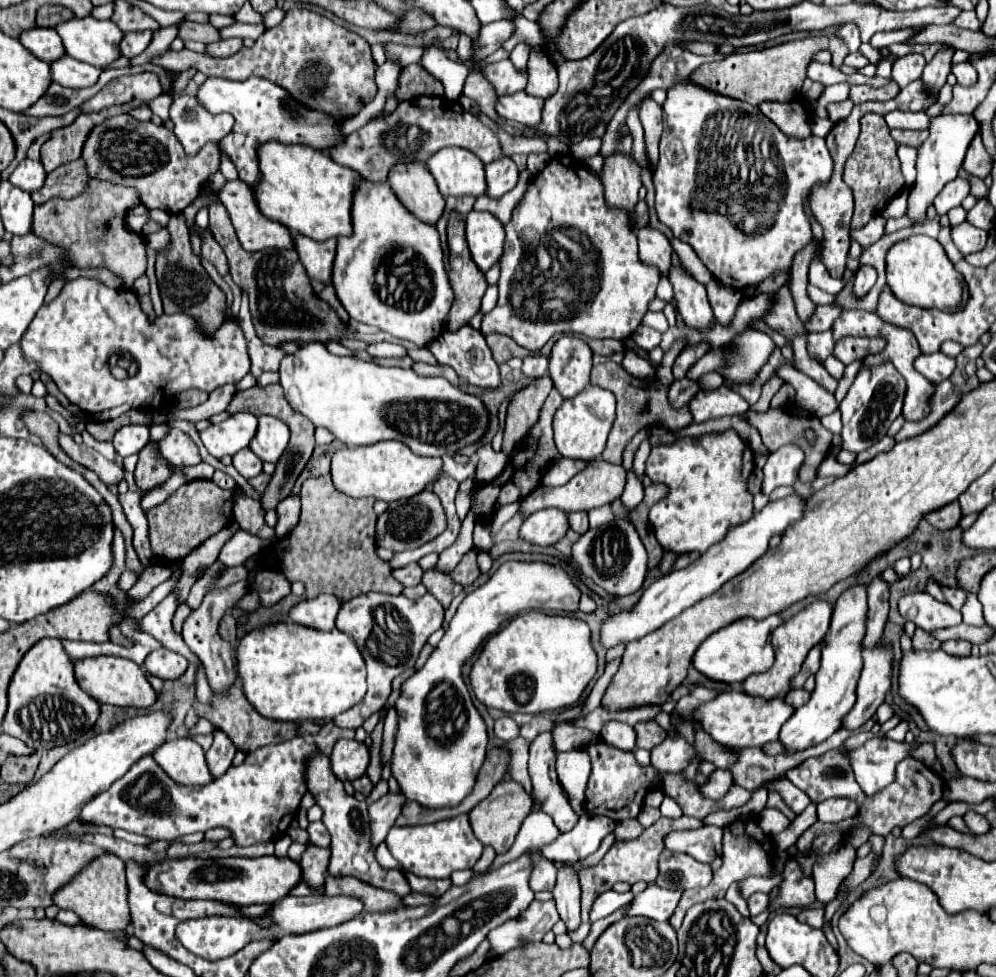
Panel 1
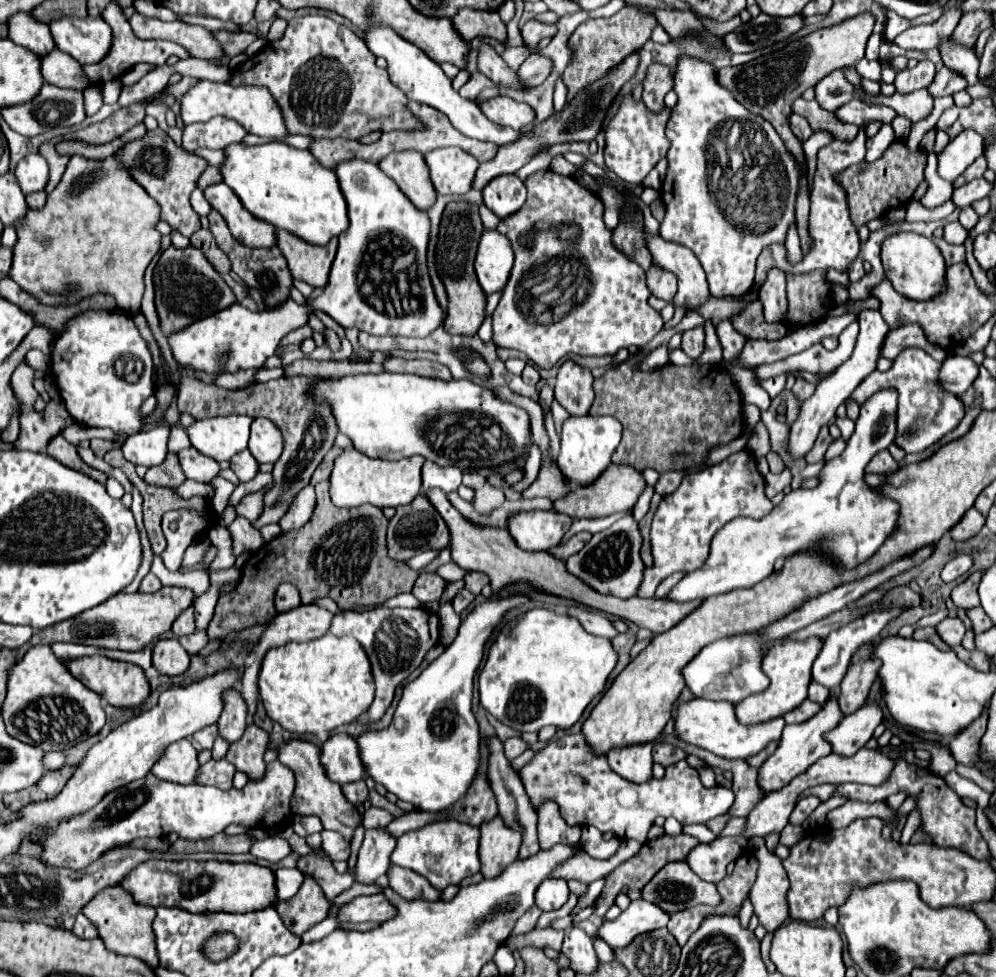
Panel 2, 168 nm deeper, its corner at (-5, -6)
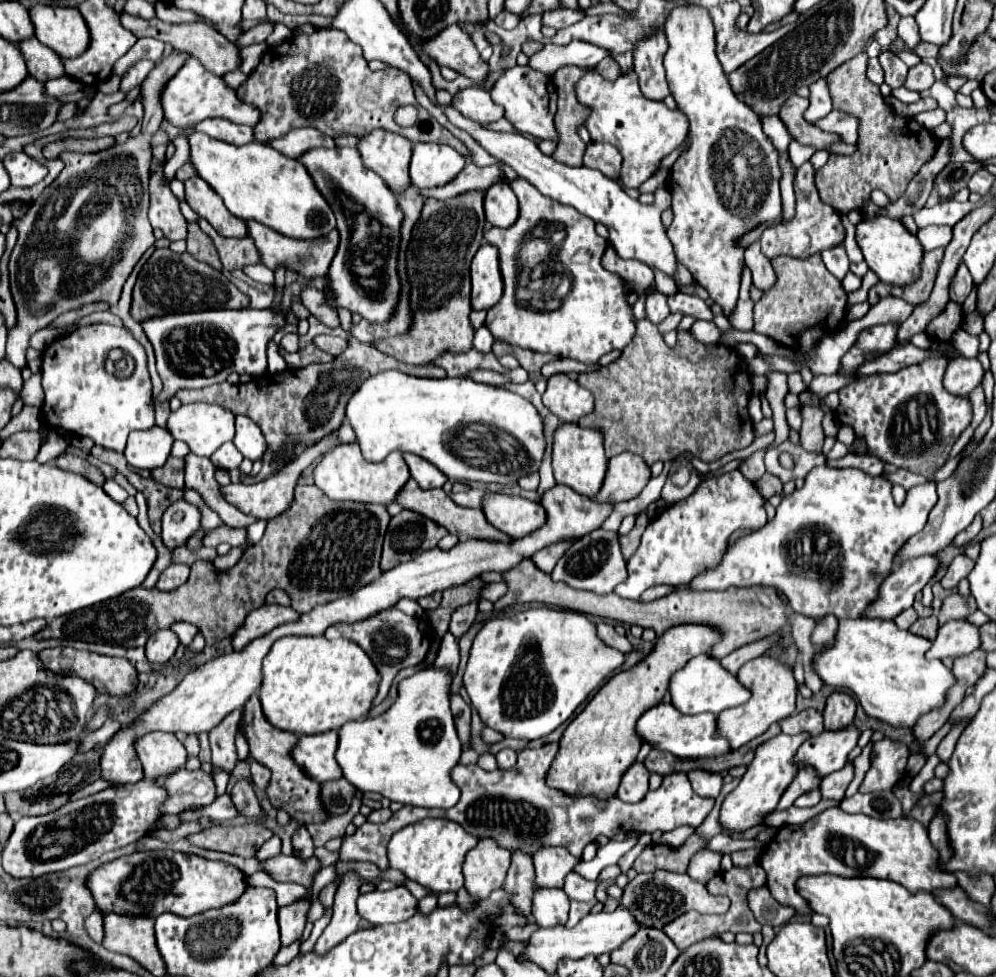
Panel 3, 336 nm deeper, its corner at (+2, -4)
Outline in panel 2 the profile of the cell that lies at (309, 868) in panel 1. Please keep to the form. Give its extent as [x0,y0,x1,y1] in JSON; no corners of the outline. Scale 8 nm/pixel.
[275,875,331,935]

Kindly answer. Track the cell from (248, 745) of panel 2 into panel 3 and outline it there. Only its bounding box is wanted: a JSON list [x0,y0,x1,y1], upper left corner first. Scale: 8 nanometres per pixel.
[232,781,262,819]

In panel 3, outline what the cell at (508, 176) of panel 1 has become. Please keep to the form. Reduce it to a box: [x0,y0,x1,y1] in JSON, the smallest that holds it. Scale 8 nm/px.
[484,183,518,227]

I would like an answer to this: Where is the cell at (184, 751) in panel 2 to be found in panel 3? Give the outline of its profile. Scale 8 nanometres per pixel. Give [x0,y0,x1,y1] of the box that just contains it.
[134,733,186,783]

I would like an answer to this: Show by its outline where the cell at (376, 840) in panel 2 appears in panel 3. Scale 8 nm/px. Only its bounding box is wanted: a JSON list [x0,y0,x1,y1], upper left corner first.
[314,873,360,955]

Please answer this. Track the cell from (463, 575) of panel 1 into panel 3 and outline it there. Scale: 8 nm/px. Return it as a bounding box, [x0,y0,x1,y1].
[482,583,506,603]

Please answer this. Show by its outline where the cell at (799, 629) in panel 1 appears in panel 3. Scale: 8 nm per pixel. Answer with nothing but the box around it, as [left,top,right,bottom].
[716,657,796,751]

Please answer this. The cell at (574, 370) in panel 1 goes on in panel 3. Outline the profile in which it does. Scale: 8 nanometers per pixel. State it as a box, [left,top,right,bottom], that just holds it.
[542,373,594,423]

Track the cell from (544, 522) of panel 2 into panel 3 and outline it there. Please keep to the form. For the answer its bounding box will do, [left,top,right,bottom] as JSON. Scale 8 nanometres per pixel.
[482,491,546,537]

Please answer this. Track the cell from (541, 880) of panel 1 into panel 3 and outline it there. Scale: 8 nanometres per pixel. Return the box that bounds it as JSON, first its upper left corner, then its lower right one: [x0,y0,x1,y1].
[532,889,568,927]

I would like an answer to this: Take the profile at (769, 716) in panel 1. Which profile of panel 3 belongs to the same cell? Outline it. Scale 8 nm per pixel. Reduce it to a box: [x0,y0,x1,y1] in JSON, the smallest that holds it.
[636,703,730,759]

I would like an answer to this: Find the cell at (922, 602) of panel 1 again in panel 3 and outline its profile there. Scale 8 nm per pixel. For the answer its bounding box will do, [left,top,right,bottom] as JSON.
[928,621,980,659]

